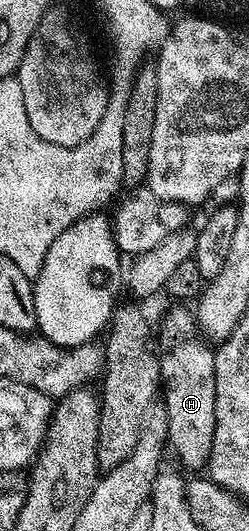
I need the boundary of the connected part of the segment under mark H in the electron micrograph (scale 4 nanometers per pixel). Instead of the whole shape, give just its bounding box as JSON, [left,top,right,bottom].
[156,304,216,471]

